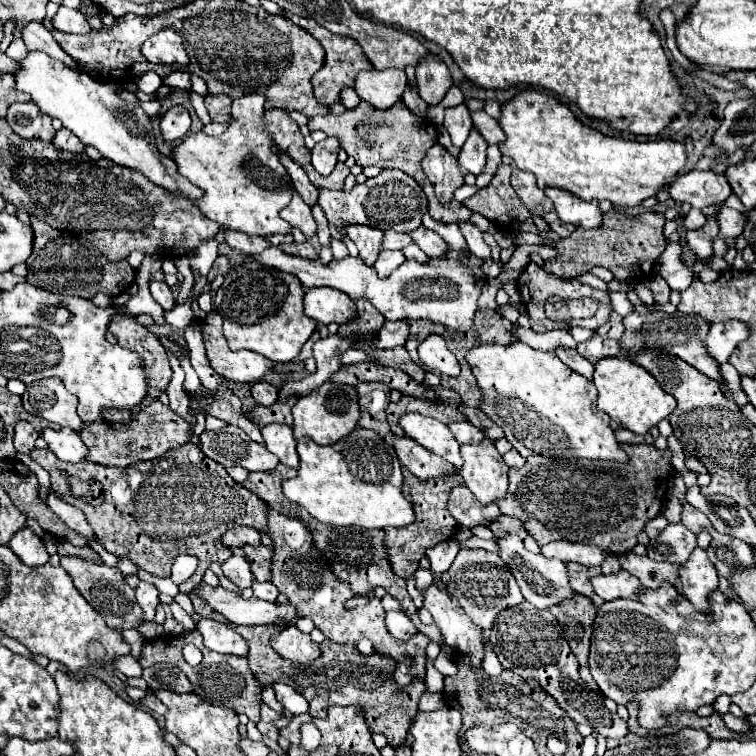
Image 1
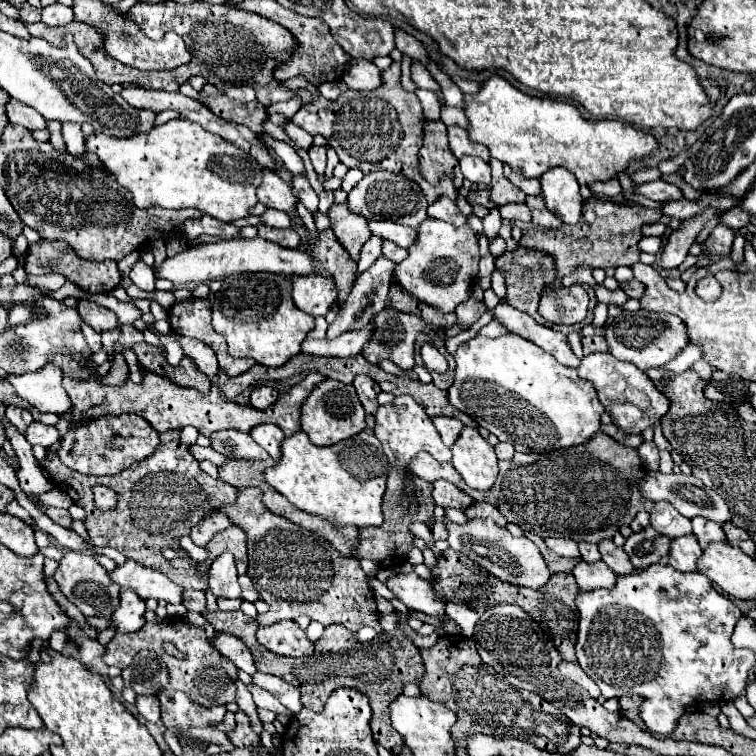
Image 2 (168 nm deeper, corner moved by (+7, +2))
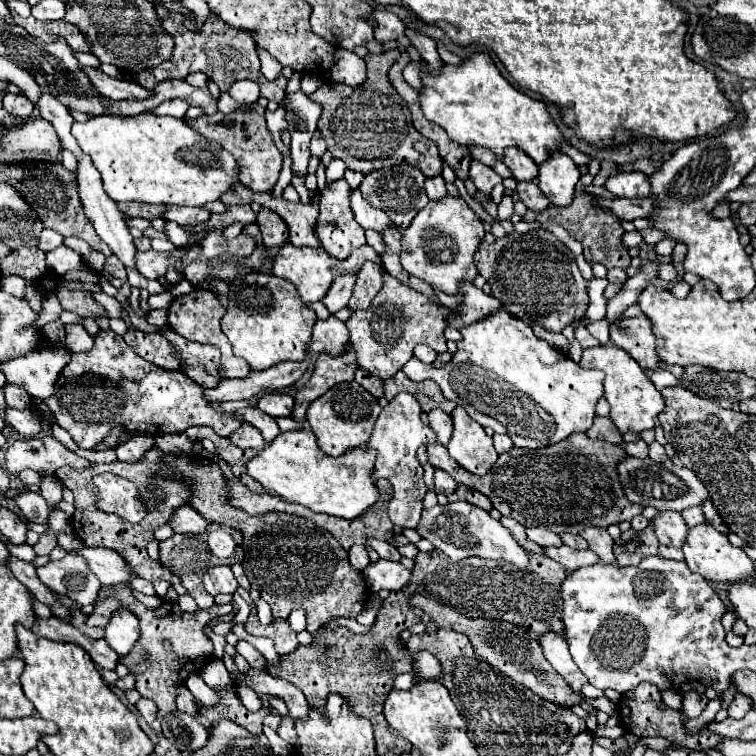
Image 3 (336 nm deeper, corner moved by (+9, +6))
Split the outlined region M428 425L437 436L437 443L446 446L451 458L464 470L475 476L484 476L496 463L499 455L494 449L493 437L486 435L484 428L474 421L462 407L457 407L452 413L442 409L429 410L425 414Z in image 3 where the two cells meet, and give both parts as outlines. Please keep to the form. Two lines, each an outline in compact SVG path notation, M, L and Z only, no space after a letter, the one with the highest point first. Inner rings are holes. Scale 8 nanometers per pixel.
M457 407L450 413L453 420L453 431L450 442L446 446L451 458L464 470L475 476L484 476L496 463L499 455L494 449L493 437L486 435L484 428L474 421L462 407Z
M433 409L429 410L425 416L428 425L436 433L437 443L447 446L453 431L453 420L450 413L444 412L442 409Z

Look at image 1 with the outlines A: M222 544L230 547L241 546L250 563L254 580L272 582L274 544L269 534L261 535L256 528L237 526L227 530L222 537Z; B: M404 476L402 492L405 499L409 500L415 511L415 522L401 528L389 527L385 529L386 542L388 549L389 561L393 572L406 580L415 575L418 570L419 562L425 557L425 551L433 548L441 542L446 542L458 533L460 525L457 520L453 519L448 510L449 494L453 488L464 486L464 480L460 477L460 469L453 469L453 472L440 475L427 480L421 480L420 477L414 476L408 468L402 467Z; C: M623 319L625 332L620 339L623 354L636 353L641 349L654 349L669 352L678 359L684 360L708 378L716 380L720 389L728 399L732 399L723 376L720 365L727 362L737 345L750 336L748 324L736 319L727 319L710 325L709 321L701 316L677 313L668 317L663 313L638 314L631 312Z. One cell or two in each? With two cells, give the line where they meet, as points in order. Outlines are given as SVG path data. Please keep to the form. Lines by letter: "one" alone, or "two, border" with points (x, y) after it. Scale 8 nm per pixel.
A: two, border (261, 535), (260, 543), (256, 546), (251, 544), (241, 546)
B: one
C: two, border (710, 325), (705, 337), (705, 350), (719, 365)

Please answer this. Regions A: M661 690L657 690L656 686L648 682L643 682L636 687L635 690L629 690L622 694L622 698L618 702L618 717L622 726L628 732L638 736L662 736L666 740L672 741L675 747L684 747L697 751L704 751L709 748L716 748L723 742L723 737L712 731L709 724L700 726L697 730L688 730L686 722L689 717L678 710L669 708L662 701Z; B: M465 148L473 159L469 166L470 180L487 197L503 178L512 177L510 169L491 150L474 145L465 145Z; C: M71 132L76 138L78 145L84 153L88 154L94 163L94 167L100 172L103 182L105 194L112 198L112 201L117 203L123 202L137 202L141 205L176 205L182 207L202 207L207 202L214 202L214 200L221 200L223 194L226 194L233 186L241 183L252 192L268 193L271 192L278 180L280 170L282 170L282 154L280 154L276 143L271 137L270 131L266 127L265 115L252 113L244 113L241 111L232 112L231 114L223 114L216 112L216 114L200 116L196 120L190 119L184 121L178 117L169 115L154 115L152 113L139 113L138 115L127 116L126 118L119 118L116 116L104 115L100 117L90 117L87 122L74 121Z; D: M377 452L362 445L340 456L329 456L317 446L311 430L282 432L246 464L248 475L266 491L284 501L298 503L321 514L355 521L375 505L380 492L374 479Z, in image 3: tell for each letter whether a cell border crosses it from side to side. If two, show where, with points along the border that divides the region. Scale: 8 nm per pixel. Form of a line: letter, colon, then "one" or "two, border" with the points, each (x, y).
A: one
B: two, border (473, 159), (489, 165), (502, 178)
C: two, border (189, 121), (188, 123), (192, 127), (207, 138), (217, 141), (237, 161), (240, 182)
D: one

